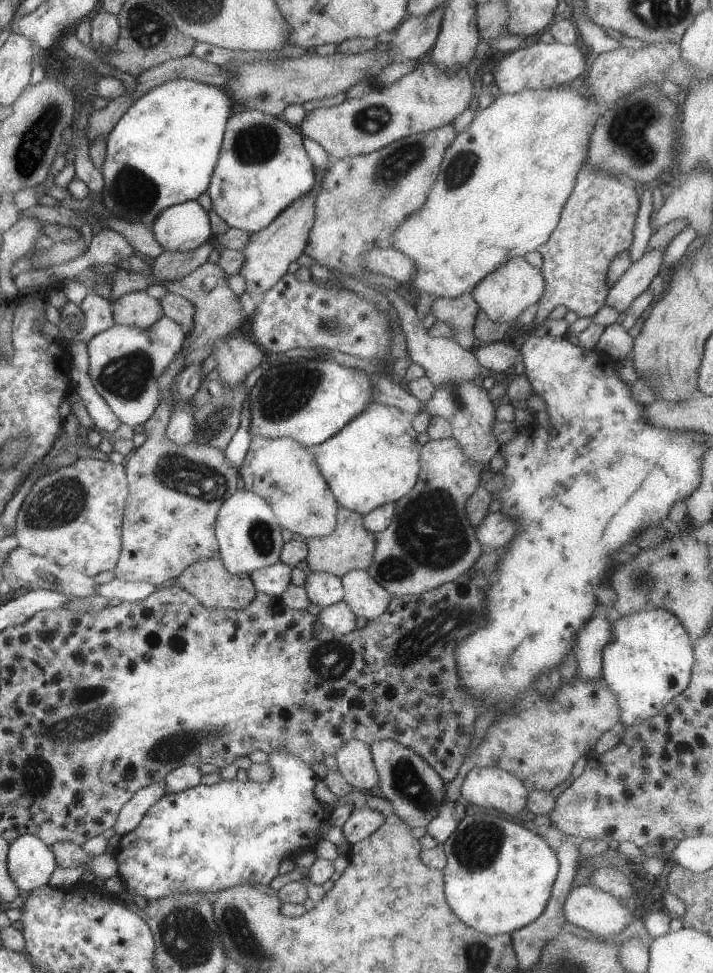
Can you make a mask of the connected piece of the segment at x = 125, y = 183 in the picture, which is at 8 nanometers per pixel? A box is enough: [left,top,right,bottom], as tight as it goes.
[101,78,234,226]

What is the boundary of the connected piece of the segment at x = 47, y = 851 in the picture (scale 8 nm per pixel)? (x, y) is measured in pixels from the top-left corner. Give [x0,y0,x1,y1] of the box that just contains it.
[8,835,56,893]

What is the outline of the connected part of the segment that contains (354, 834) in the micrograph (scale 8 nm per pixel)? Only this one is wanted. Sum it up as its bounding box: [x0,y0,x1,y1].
[341,808,384,845]

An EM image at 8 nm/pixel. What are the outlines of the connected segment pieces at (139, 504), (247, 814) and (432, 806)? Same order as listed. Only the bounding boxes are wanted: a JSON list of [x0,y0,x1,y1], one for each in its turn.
[[113,350,239,586],[114,750,331,901],[371,740,447,828]]

